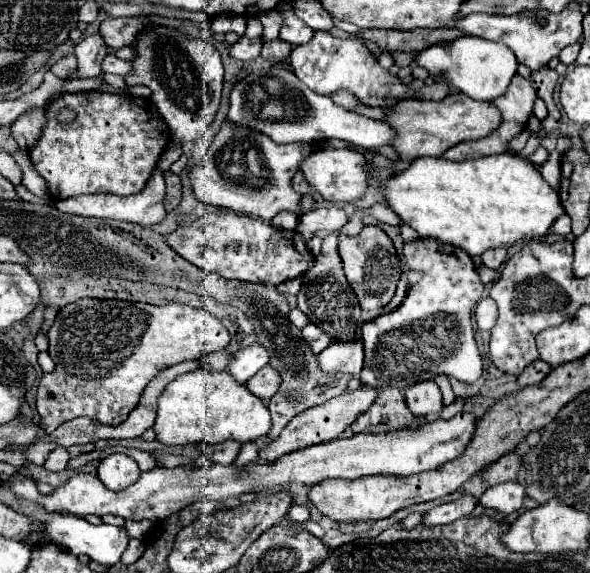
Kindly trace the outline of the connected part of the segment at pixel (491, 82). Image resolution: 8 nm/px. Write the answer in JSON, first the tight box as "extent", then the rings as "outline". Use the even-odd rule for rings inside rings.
{"extent":[414,35,518,101],"outline":[[[464,35],[454,41],[432,45],[420,51],[420,55],[416,55],[414,61],[420,67],[424,67],[436,81],[442,81],[444,77],[452,87],[476,101],[494,101],[502,93],[506,93],[518,67],[514,53],[510,53],[506,45],[492,43],[474,35]]]}

